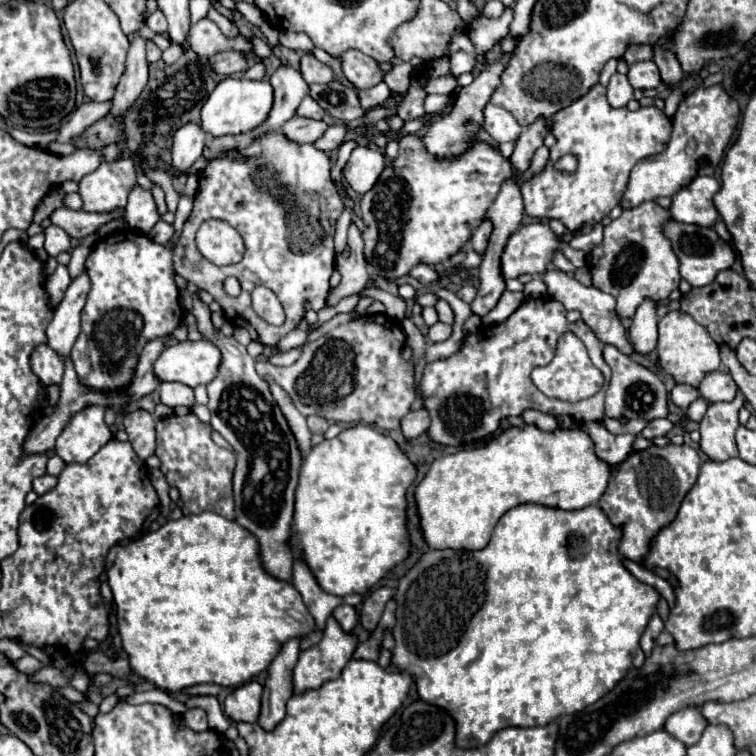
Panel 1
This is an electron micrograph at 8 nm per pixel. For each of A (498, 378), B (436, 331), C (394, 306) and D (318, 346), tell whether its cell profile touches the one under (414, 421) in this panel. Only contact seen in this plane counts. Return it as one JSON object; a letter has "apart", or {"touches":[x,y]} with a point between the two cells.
{"A":{"touches":[427,414]},"B":"apart","C":"apart","D":{"touches":[404,416]}}

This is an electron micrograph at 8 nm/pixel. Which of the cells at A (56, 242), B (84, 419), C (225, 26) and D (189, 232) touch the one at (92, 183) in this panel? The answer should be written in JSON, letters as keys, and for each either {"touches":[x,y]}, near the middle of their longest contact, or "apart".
{"A":"apart","B":"apart","C":"apart","D":"apart"}

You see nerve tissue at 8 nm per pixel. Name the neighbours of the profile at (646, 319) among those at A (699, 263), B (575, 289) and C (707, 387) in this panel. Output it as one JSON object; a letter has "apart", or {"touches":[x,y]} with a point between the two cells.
{"A":"apart","B":{"touches":[630,341]},"C":"apart"}

